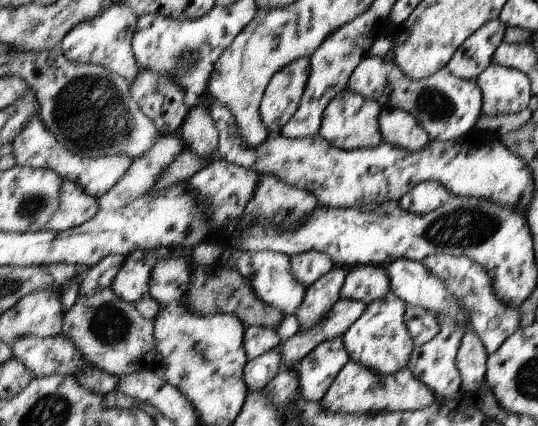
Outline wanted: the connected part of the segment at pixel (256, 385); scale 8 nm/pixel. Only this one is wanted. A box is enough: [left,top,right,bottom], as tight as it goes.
[245,338,286,392]

